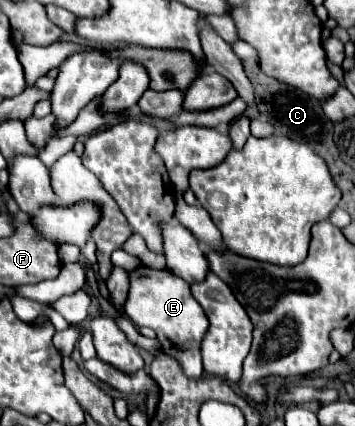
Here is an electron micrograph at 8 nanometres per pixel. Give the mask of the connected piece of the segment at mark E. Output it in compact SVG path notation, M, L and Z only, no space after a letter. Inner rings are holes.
M141 265L139 269L131 271L131 289L125 303L125 315L137 325L137 327L151 327L157 333L157 339L161 341L161 351L179 359L183 371L197 379L203 375L201 365L201 339L203 333L209 327L209 321L201 309L201 305L195 301L195 297L189 293L189 285L185 279L179 279L175 273L167 269L151 269Z

